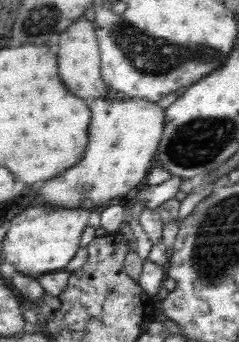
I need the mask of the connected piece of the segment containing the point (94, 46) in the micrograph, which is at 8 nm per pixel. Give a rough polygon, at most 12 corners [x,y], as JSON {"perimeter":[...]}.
{"perimeter":[[80,17],[59,37],[60,71],[72,93],[110,93],[95,22]]}

